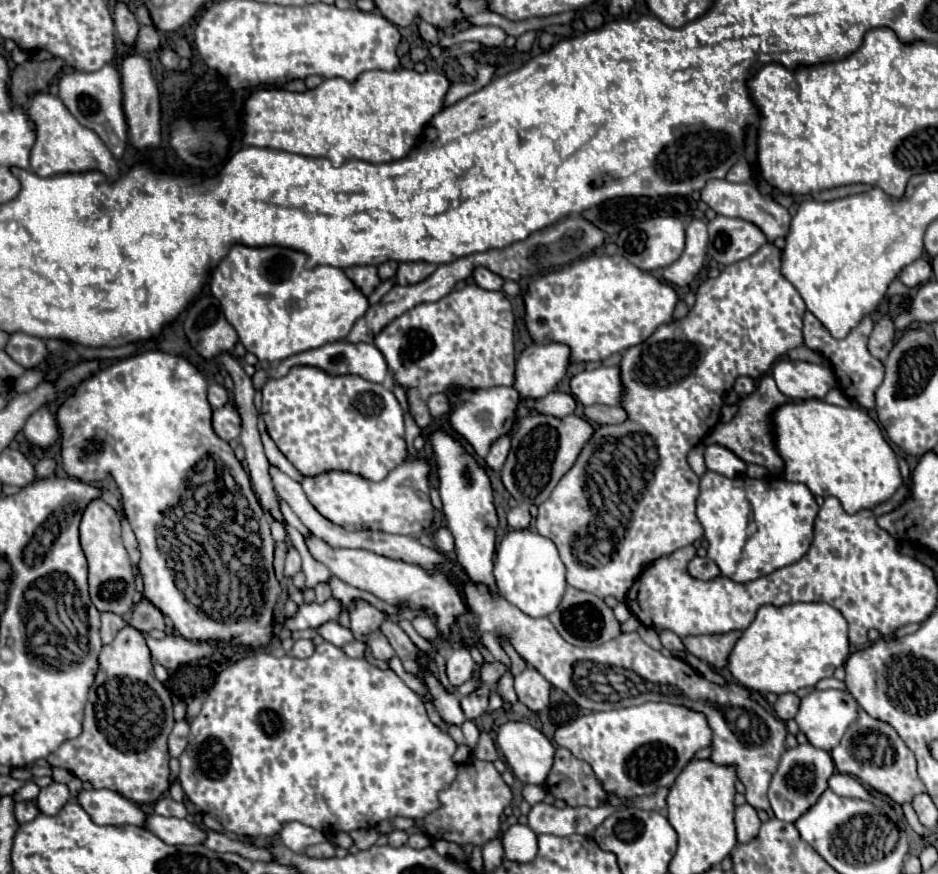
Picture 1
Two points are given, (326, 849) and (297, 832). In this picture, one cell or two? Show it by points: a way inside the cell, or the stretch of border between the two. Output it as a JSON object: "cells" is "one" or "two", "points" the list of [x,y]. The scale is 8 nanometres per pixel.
{"cells":"two","points":[[304,853],[304,851],[310,845],[317,845],[318,843],[326,842],[328,839]]}

